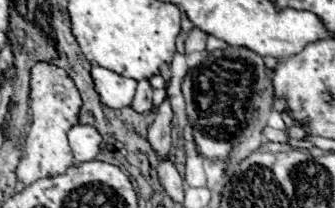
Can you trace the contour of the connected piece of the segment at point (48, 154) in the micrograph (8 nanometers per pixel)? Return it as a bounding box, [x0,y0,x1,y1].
[17,64,81,186]

